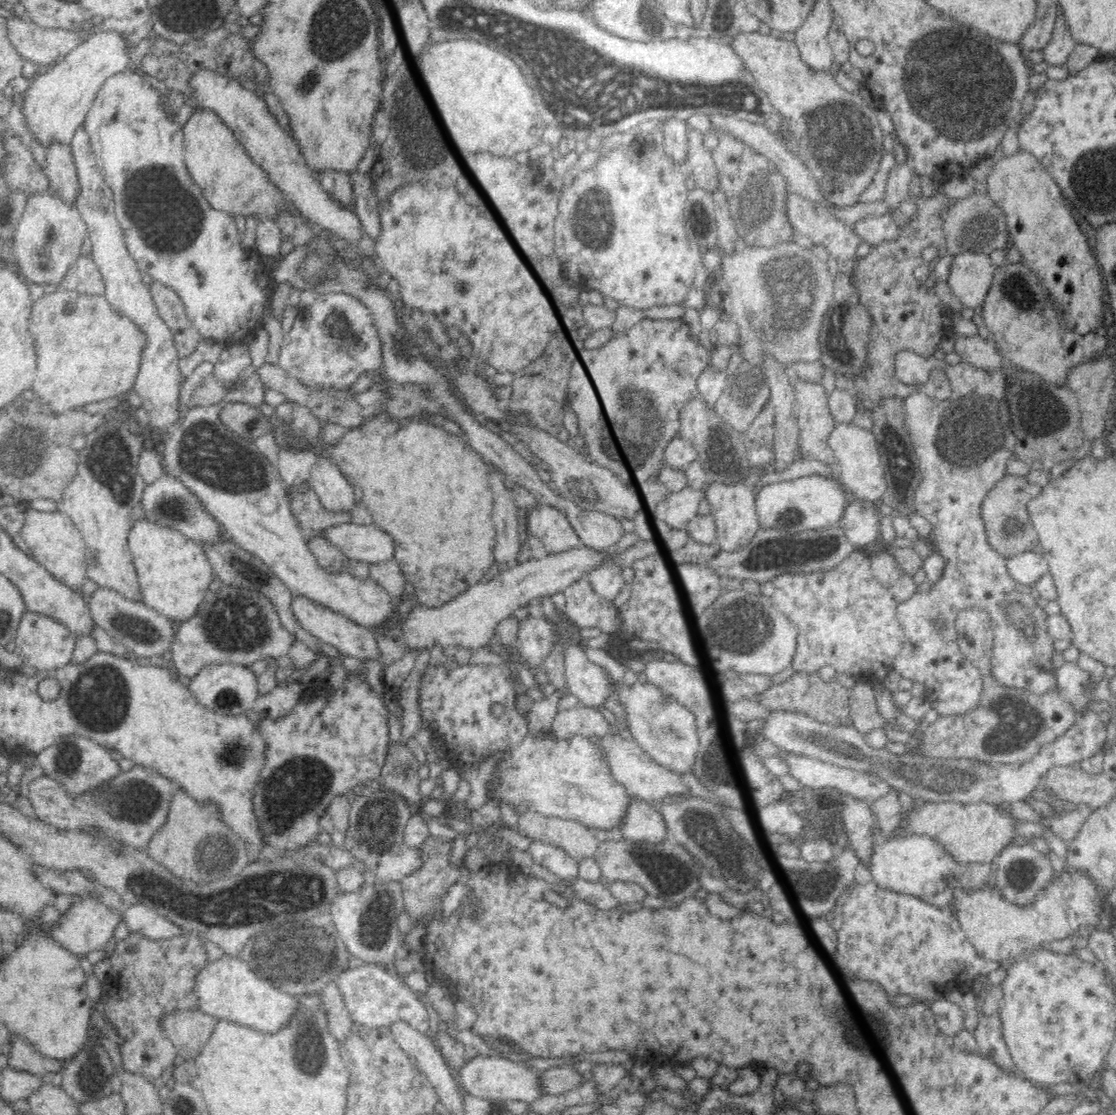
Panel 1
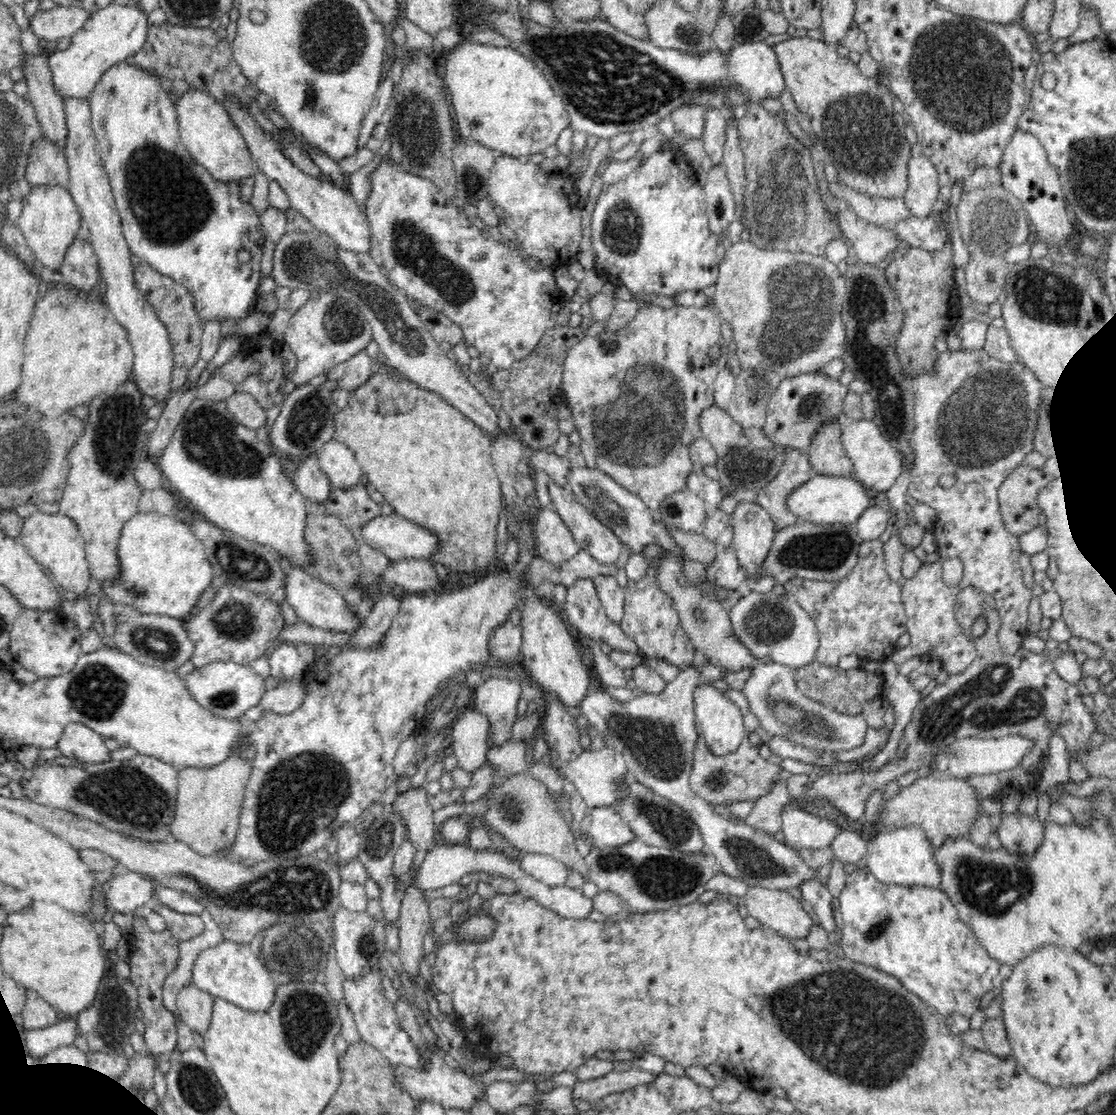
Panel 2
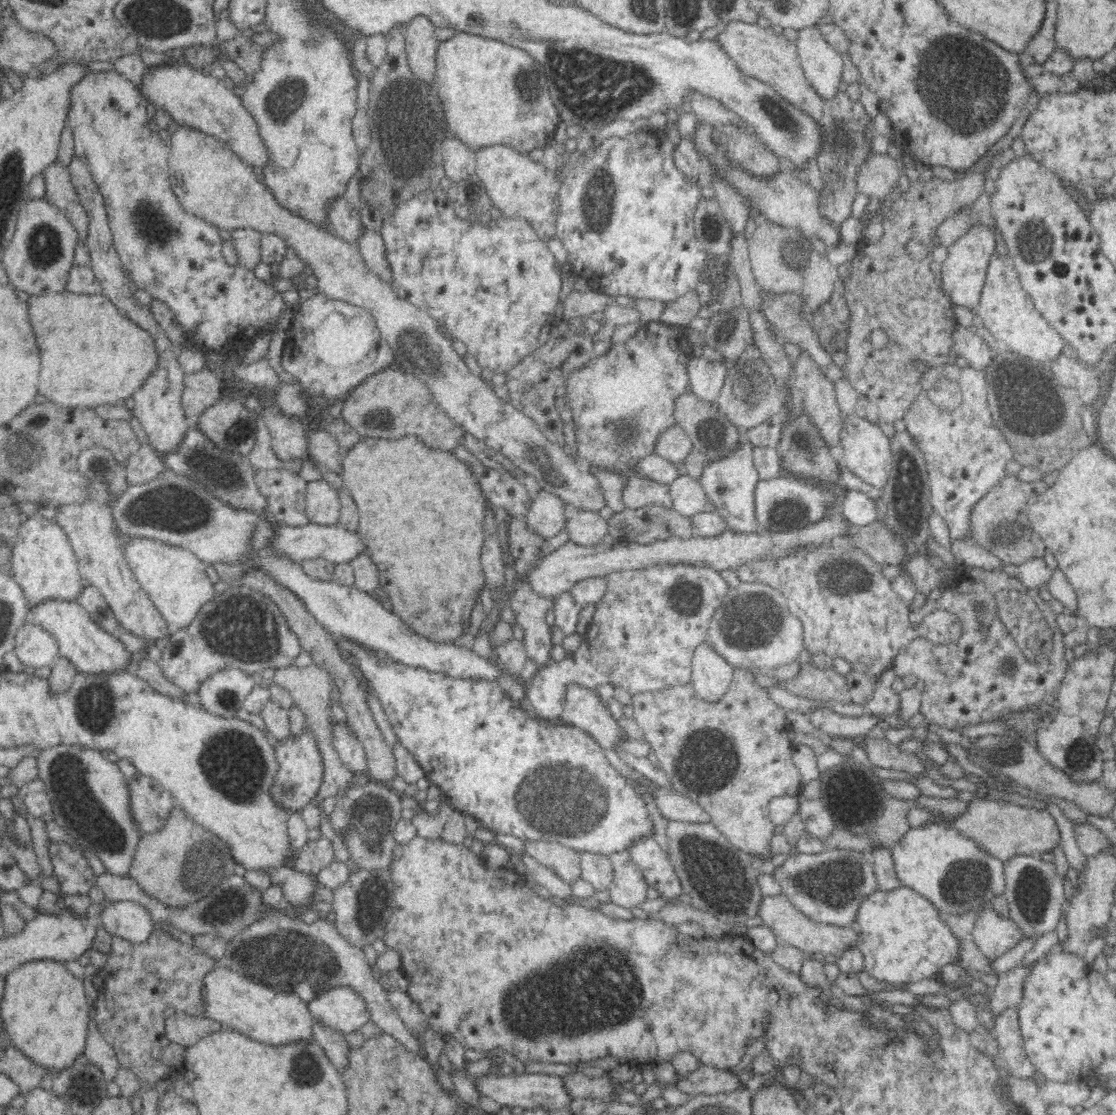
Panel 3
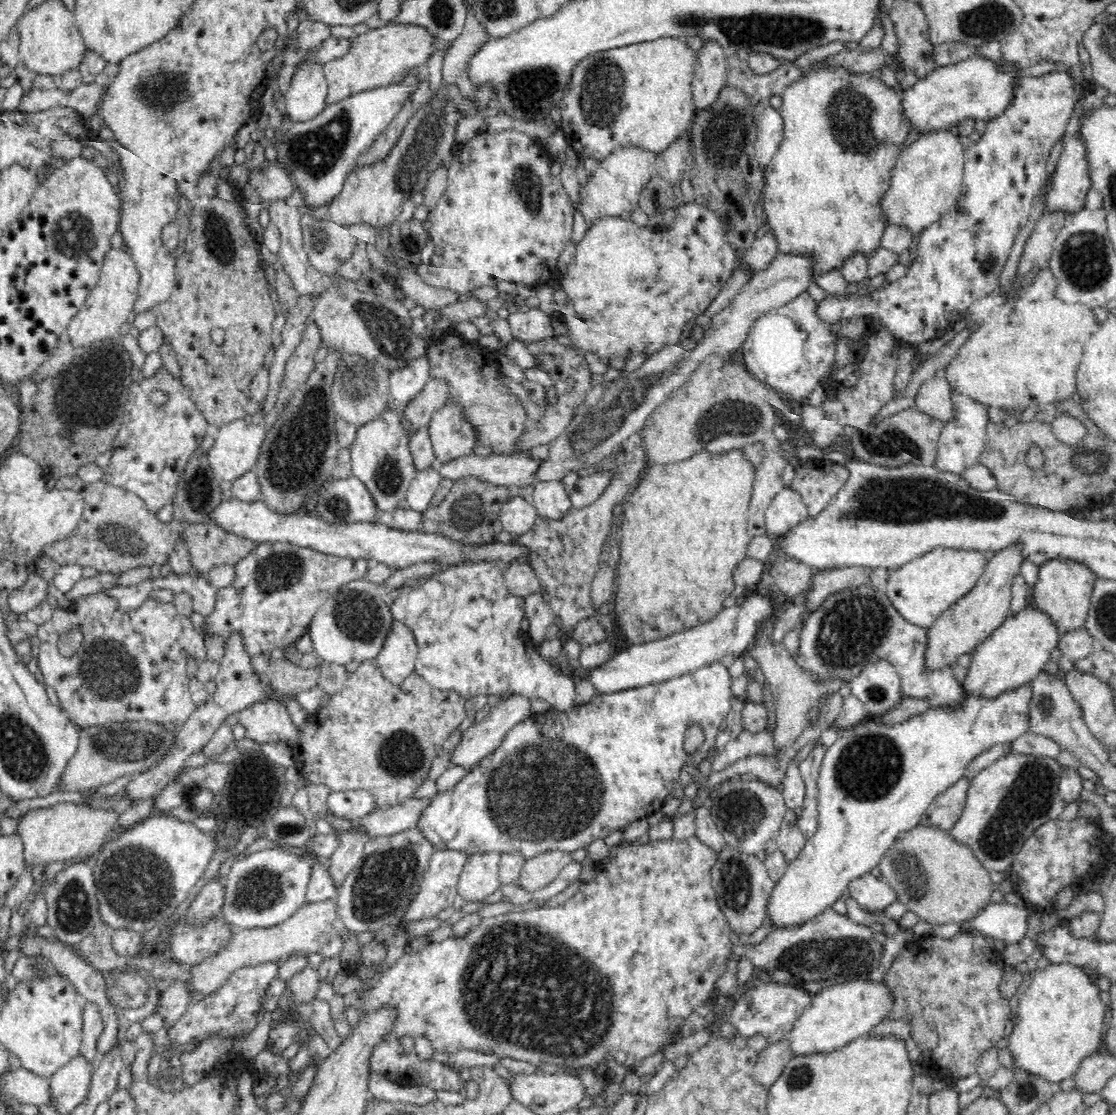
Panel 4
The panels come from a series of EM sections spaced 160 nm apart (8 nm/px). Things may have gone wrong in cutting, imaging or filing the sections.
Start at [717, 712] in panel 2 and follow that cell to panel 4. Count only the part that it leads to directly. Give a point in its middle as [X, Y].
[396, 661]

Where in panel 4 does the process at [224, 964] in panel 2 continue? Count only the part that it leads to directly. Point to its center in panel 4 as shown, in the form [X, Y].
[836, 1015]

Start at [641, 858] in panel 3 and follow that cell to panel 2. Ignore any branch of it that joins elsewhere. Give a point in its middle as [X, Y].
[606, 829]

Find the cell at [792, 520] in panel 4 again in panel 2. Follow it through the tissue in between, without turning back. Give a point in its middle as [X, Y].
[338, 461]

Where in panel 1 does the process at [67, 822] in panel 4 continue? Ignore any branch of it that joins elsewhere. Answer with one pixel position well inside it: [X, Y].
[975, 833]

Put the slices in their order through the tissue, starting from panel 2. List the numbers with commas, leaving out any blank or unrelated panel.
2, 1, 3, 4

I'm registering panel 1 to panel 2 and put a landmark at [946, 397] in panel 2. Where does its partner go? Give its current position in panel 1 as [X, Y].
[937, 401]

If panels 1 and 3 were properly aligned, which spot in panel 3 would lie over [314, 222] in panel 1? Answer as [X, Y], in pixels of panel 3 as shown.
[304, 227]

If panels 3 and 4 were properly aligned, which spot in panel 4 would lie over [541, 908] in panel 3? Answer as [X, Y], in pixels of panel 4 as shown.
[564, 904]

